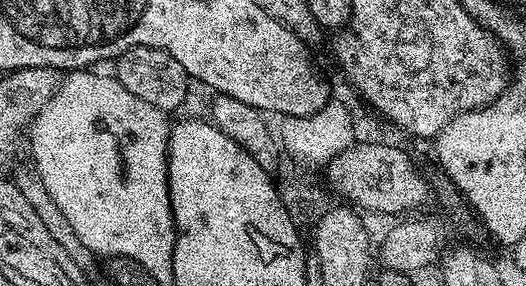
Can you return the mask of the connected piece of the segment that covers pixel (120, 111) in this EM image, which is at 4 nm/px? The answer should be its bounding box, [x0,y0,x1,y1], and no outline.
[29,70,175,268]

